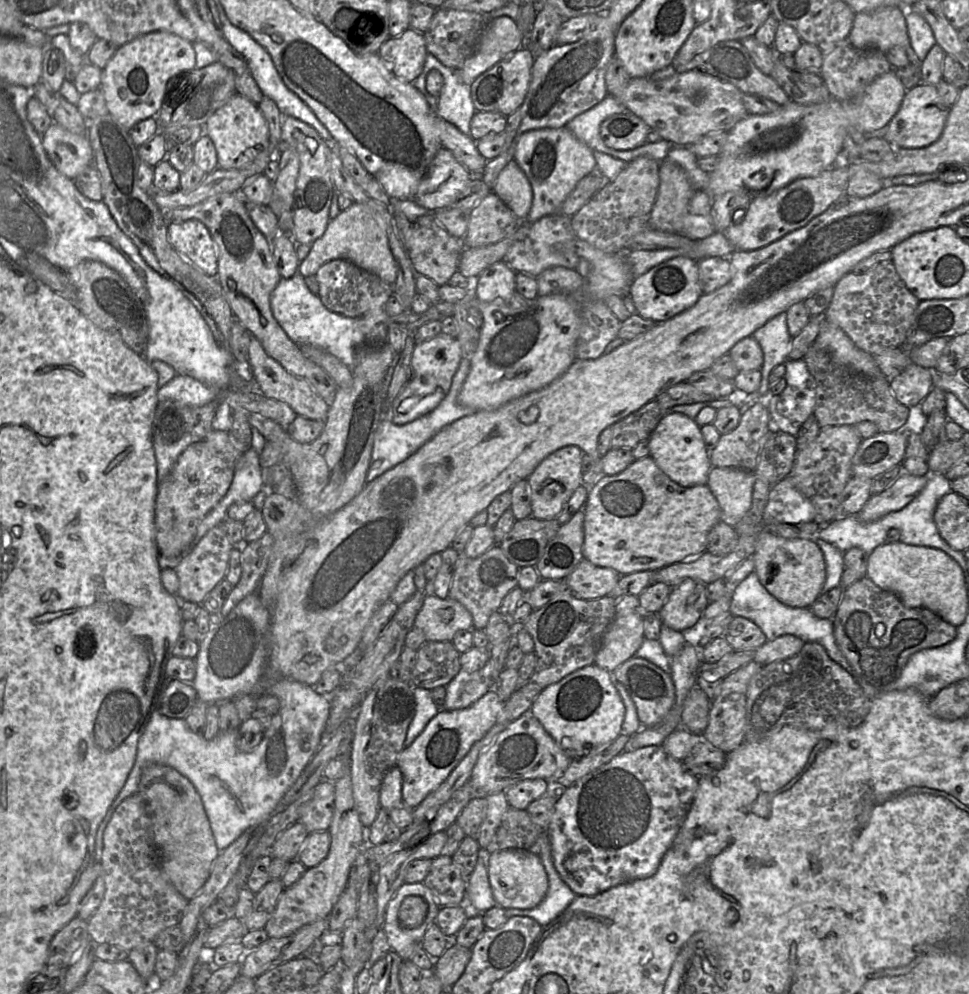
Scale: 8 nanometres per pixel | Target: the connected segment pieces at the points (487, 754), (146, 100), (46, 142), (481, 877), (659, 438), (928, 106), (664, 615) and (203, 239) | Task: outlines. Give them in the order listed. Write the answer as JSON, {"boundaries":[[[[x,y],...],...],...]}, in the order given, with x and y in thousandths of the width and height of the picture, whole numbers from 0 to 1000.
{"boundaries":[[[[541,717],[525,727],[495,759],[483,789],[495,800],[521,797],[536,786],[553,783],[572,784],[586,772],[588,767],[589,763],[578,755],[559,728],[548,717]]],[[[158,31],[121,48],[105,69],[103,90],[116,118],[133,131],[141,123],[157,118],[165,111],[176,78],[202,68],[199,42],[174,31]]],[[[55,123],[43,136],[43,145],[57,169],[72,180],[96,167],[96,151],[90,135],[77,135]]],[[[495,853],[489,875],[482,884],[481,900],[476,911],[482,924],[486,921],[497,921],[512,911],[504,883],[506,858]]],[[[689,414],[673,435],[669,448],[671,460],[693,484],[704,490],[729,488],[735,468],[723,430],[716,422],[703,415]]],[[[948,84],[937,91],[931,105],[910,132],[910,138],[923,149],[953,149],[966,143],[975,128],[980,109],[972,102],[967,87]]],[[[709,581],[693,591],[687,607],[678,619],[684,629],[704,636],[720,626],[731,607],[729,589]]],[[[206,221],[174,223],[172,236],[178,247],[200,268],[216,278],[224,278],[225,246]]]]}

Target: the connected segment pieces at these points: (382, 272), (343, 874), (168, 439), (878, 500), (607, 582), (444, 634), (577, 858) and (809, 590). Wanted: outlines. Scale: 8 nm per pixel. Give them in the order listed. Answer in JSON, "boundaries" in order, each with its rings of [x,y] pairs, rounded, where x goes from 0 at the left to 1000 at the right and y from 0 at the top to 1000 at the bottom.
{"boundaries":[[[[365,203],[347,219],[341,220],[335,234],[321,245],[318,258],[310,264],[308,275],[314,279],[325,277],[333,266],[345,261],[360,262],[404,287],[409,284],[411,271],[401,248],[399,235],[387,220],[384,212],[375,205]]],[[[357,766],[356,776],[345,787],[345,793],[345,819],[338,834],[341,838],[340,858],[329,870],[317,874],[305,888],[294,893],[283,918],[272,932],[278,944],[297,942],[317,930],[337,924],[358,892],[360,875],[368,859],[381,850],[379,848],[380,833],[373,829],[366,813],[362,781]]],[[[228,401],[206,409],[196,409],[183,403],[163,404],[158,423],[157,444],[178,447],[189,439],[196,439],[199,445],[211,443],[219,433],[219,423]]],[[[932,475],[925,485],[906,498],[900,498],[882,519],[893,526],[902,525],[937,508],[953,493],[957,479]]],[[[605,562],[582,584],[590,598],[601,604],[627,600],[639,586],[641,578],[633,572],[617,570]]],[[[441,596],[437,609],[427,625],[427,632],[438,638],[441,645],[466,645],[476,634],[487,634],[486,617],[475,606],[455,603]]],[[[672,749],[656,755],[646,755],[628,767],[600,782],[590,790],[578,794],[569,792],[568,797],[575,800],[566,838],[570,851],[572,871],[580,885],[596,901],[614,901],[639,890],[674,881],[681,872],[689,854],[703,835],[720,792],[720,782],[711,777],[707,770],[689,759],[682,749]]],[[[787,533],[783,536],[777,562],[785,588],[809,609],[835,612],[848,598],[852,568],[849,556],[841,543],[811,542]]]]}

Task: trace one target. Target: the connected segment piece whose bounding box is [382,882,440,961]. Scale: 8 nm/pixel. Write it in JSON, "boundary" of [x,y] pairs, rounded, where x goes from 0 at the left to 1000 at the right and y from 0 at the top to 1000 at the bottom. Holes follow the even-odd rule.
{"boundary":[[[416,888],[401,906],[396,922],[394,935],[399,942],[404,956],[416,967],[424,966],[442,933],[449,928],[454,911],[438,888]],[[423,900],[433,901],[442,910],[441,921],[433,932],[427,935],[416,934],[411,926],[411,916],[417,903]]]}

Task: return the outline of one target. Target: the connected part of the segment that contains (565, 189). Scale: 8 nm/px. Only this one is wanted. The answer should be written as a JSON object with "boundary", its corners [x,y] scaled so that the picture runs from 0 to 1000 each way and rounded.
{"boundary":[[[584,127],[542,133],[534,143],[530,161],[542,174],[550,191],[548,211],[543,221],[537,222],[537,225],[575,215],[595,185],[616,170],[613,152]]]}

